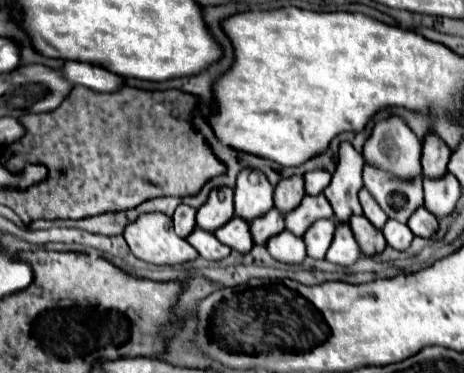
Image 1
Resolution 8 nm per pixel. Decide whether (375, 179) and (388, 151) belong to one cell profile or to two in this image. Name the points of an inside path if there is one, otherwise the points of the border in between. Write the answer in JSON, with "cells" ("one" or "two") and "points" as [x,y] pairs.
{"cells":"two","points":[[365,162],[386,173],[390,173],[397,180],[408,182],[422,179]]}

